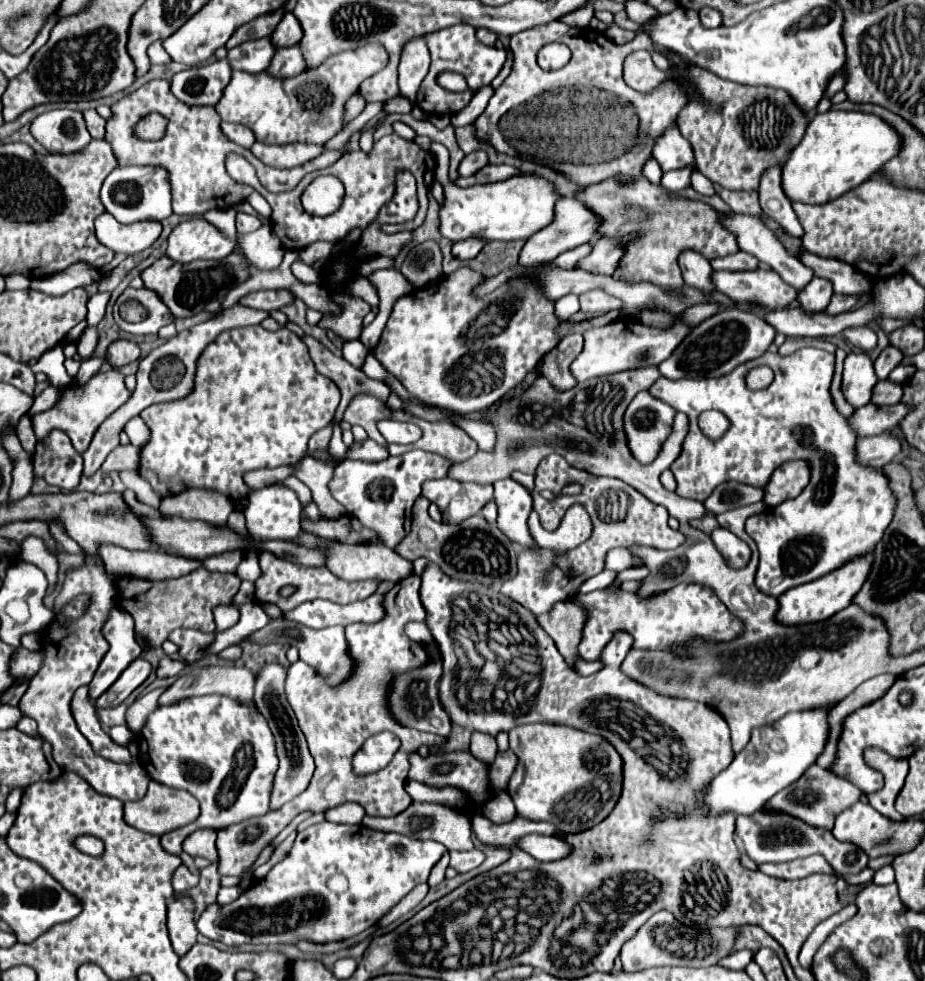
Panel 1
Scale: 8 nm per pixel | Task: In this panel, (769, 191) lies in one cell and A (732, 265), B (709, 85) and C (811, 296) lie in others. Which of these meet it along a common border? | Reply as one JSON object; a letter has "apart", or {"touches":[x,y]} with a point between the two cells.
{"A":"apart","B":{"touches":[764,171]},"C":"apart"}

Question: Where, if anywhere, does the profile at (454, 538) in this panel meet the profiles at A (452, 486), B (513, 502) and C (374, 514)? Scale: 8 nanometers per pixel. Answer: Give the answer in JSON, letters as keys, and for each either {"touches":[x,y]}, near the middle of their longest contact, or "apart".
{"A":{"touches":[461,522]},"B":{"touches":[506,537]},"C":{"touches":[410,522]}}

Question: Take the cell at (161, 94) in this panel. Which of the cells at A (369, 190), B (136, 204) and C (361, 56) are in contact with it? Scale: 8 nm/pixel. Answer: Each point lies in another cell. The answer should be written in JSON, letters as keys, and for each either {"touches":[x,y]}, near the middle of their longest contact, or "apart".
{"A":{"touches":[259,179]},"B":{"touches":[158,166]},"C":{"touches":[218,113]}}

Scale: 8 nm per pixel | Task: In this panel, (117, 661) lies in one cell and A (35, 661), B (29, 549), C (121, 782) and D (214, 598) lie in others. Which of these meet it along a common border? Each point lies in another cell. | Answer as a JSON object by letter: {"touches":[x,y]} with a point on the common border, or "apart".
{"A":"apart","B":"apart","C":{"touches":[107,643]},"D":{"touches":[129,615]}}

